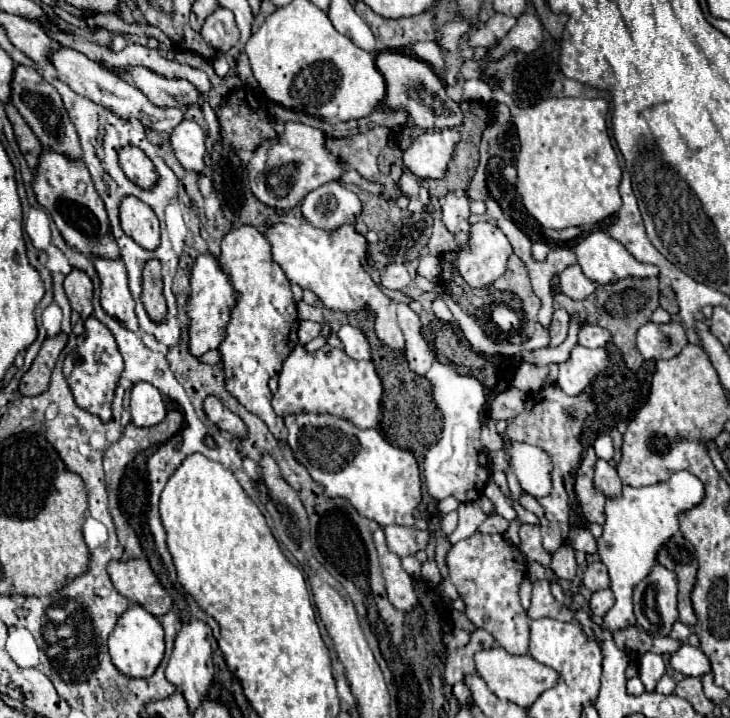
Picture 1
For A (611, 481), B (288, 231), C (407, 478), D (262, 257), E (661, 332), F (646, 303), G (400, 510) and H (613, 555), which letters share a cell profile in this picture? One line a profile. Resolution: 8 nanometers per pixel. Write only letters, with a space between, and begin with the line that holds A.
A
B
C G
D
E
F
H

